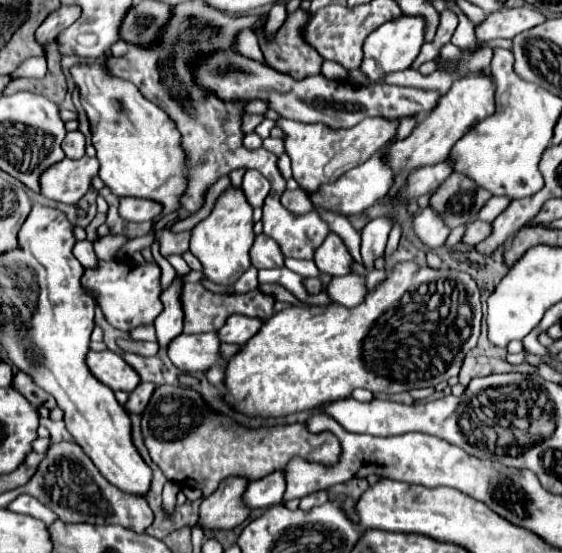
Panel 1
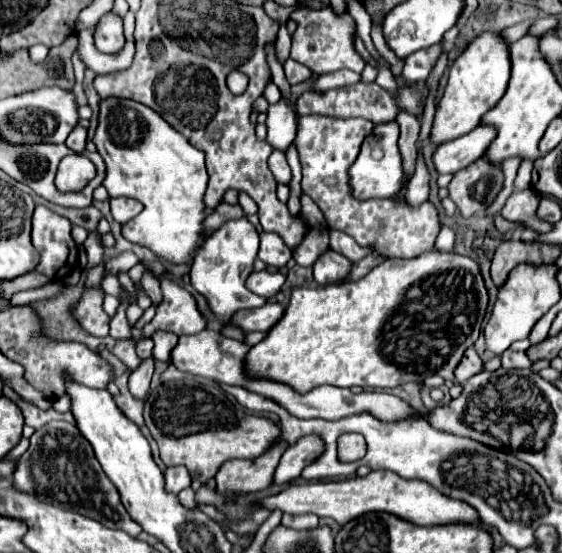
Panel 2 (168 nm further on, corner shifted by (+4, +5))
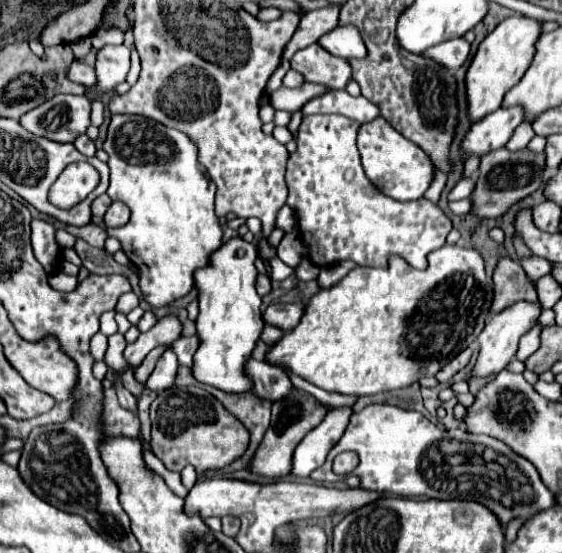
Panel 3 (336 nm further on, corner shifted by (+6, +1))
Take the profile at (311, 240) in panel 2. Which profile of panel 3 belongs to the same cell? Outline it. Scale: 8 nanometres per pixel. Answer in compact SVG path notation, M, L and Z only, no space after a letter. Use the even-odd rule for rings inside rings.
M296 231L284 235L282 241L280 241L280 245L276 247L276 255L278 255L286 265L290 265L290 267L296 267L306 253L308 253L308 249L304 249L304 243L300 241L300 237L298 237Z

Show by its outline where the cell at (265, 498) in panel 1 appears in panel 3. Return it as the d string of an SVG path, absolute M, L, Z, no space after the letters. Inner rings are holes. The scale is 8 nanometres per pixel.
M352 407L332 409L324 417L324 421L300 441L294 453L294 469L292 469L296 477L308 477L314 469L318 469L324 463L332 445L336 445L336 441L344 435L350 415Z

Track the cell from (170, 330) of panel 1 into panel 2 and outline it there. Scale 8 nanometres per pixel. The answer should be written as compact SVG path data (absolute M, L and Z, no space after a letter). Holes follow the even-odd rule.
M156 331L152 335L152 341L154 341L154 359L160 359L160 361L170 361L170 349L174 349L176 341L178 341L178 335L176 333L170 333L170 331Z

